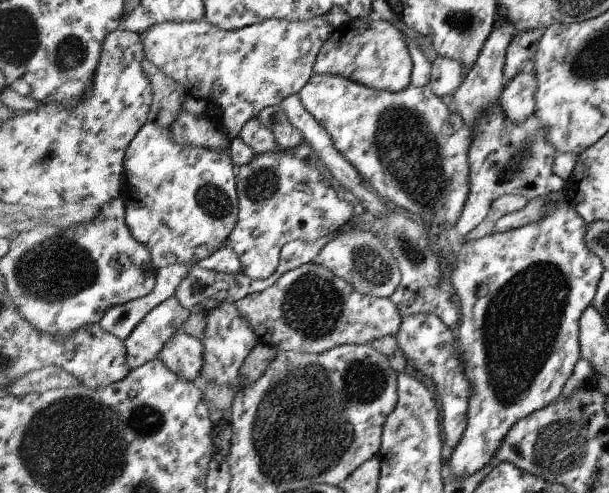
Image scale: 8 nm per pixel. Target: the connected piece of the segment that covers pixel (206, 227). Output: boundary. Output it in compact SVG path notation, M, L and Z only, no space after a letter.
M150 121L147 126L144 126L144 129L139 133L135 142L132 142L131 148L128 150L126 170L126 189L124 189L122 198L126 200L127 222L135 238L151 248L153 264L156 266L156 269L160 270L174 264L204 261L206 258L212 257L215 253L226 247L228 238L238 225L239 215L238 179L236 178L236 168L229 152L220 151L219 149L201 148L200 146L190 144L180 144L180 142L176 142L171 127L163 127L156 121Z

